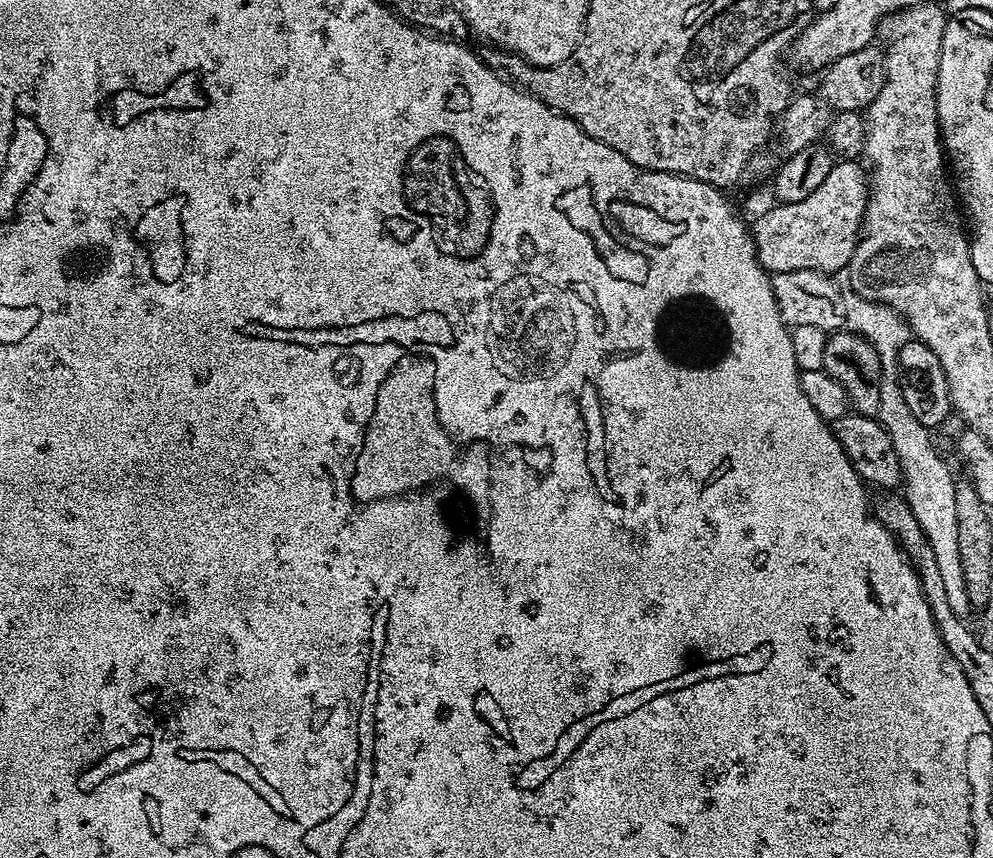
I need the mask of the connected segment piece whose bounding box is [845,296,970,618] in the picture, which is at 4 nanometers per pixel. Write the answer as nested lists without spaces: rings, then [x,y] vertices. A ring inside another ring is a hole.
[[[857,296],[852,300],[845,309],[845,327],[869,341],[879,355],[879,400],[875,419],[879,420],[886,434],[890,434],[890,446],[894,446],[894,454],[898,456],[903,499],[908,501],[914,518],[918,518],[918,526],[922,526],[922,534],[926,534],[930,550],[934,550],[934,562],[938,562],[938,574],[942,574],[942,586],[946,586],[946,602],[950,602],[950,610],[962,618],[967,617],[970,605],[958,554],[958,510],[954,510],[957,481],[952,480],[947,462],[932,449],[933,433],[922,426],[914,414],[910,414],[910,406],[906,406],[906,398],[902,397],[897,360],[902,346],[912,338],[911,329],[892,308]]]

